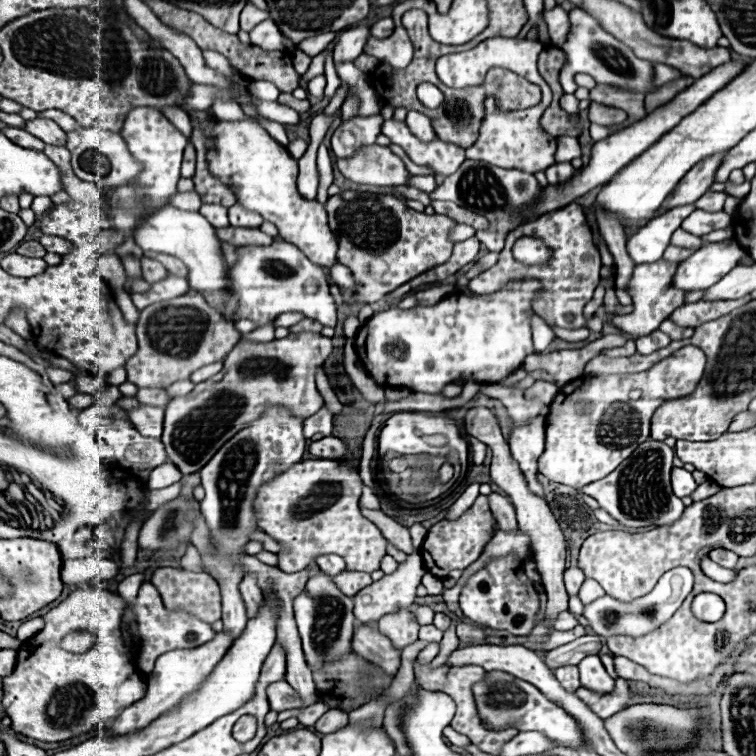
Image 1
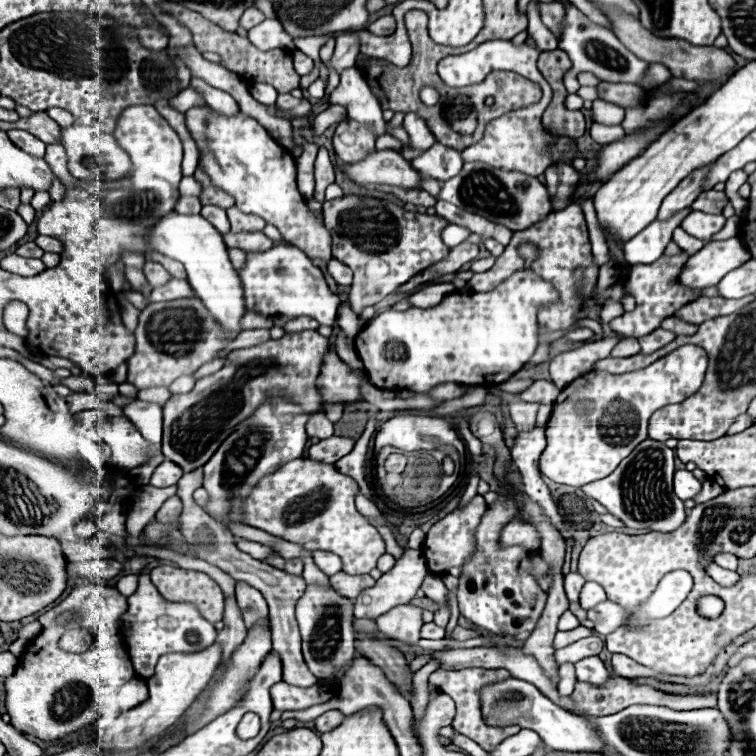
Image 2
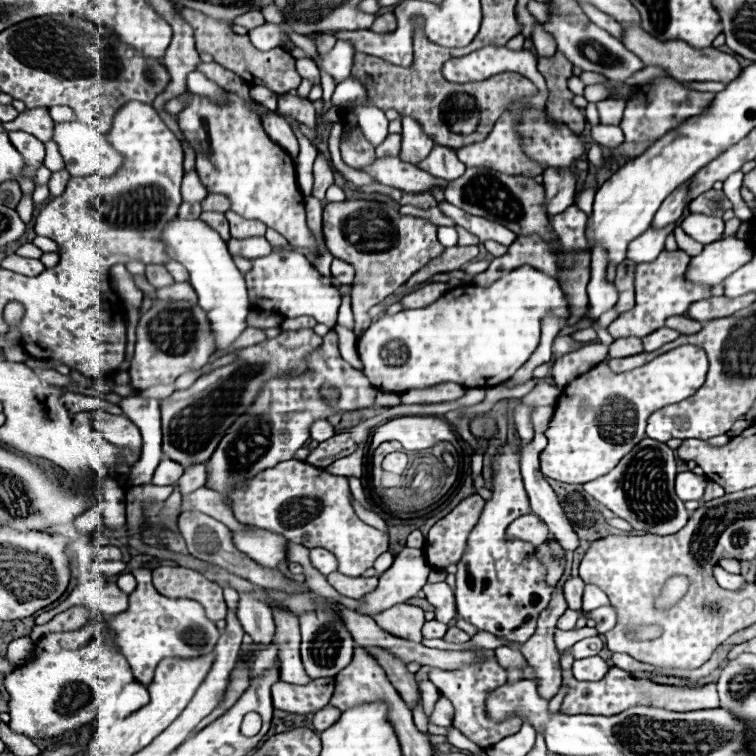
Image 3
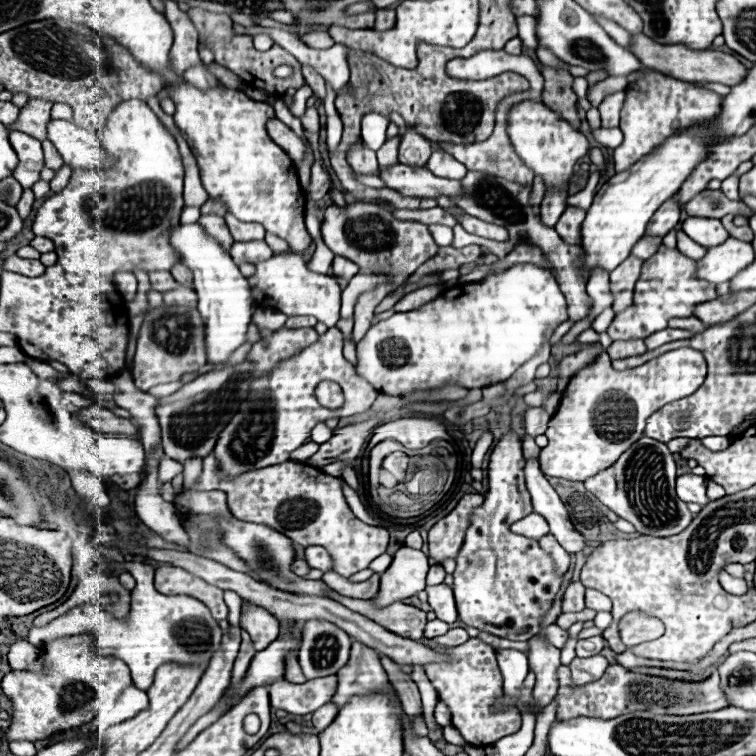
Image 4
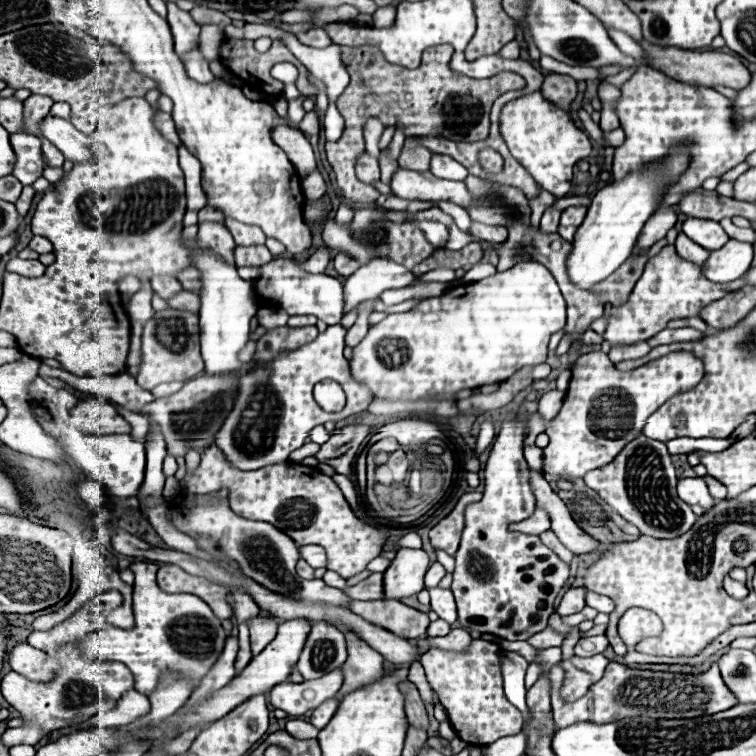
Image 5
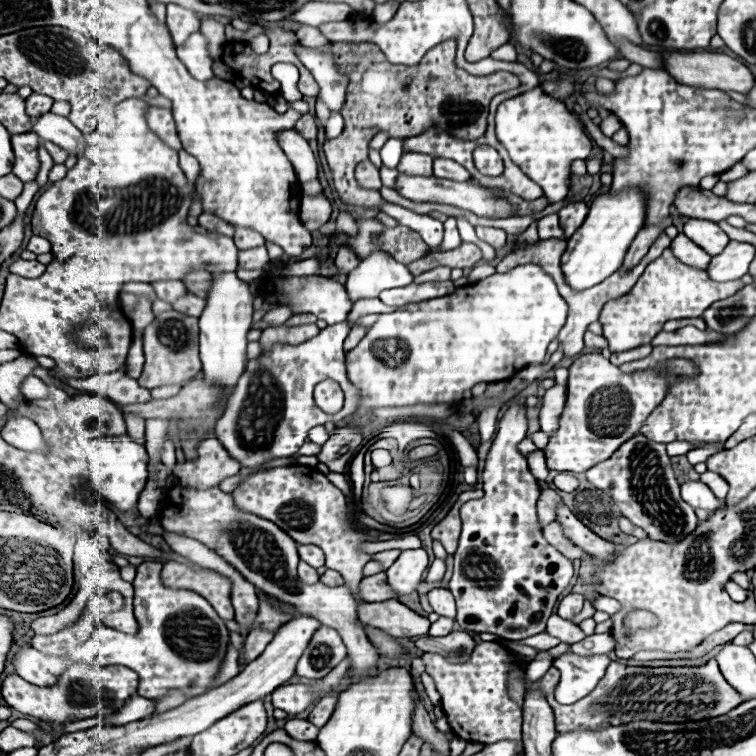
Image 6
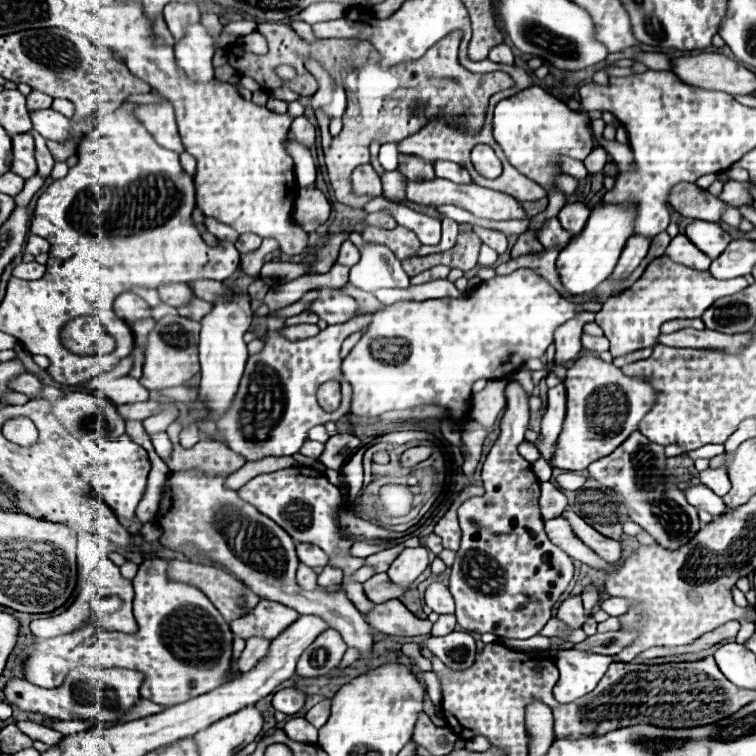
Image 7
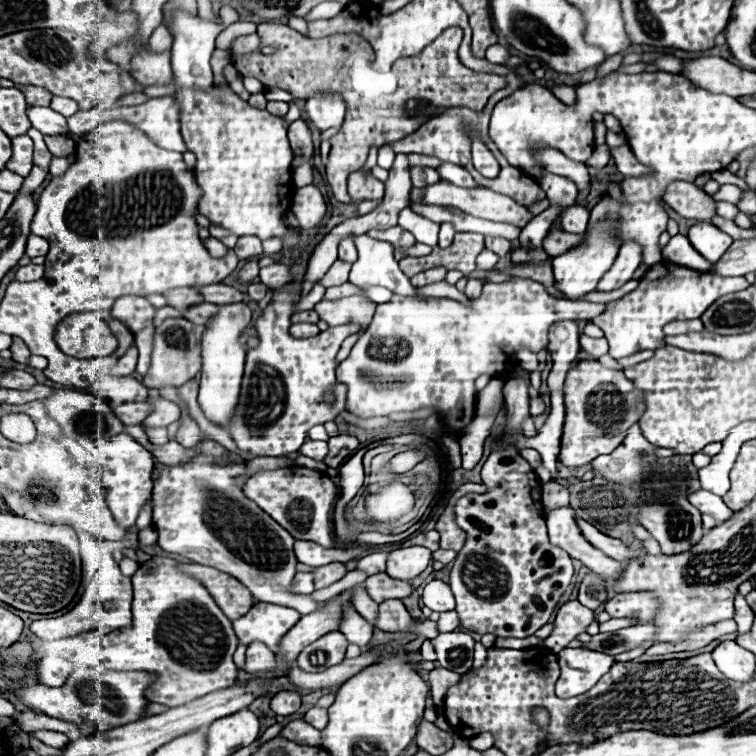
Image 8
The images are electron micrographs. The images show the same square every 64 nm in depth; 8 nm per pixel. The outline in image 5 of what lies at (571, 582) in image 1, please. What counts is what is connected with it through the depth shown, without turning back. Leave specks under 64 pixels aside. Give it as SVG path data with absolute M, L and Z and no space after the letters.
M570 588L566 594L564 594L564 598L562 598L562 602L560 602L560 606L556 608L556 612L560 614L560 616L570 616L570 614L576 614L576 612L580 612L582 608L584 608L584 588Z

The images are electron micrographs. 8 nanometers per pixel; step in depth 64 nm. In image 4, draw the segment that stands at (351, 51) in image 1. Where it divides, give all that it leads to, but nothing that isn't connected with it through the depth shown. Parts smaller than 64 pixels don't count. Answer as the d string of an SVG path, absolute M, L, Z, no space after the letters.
M248 26L244 28L244 36L256 36L256 34L270 34L276 44L280 44L284 50L288 50L300 64L312 66L330 86L334 92L344 88L350 78L348 62L346 62L346 46L334 44L328 50L314 50L298 40L296 34L290 34L280 28L264 28L264 26Z

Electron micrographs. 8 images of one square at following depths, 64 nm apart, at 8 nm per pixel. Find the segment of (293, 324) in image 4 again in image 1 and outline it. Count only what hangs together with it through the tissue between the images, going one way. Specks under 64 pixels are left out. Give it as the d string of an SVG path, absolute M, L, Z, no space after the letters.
M304 318L304 320L300 320L298 324L290 326L288 330L290 330L290 332L320 332L322 326L320 326L320 323L316 320Z

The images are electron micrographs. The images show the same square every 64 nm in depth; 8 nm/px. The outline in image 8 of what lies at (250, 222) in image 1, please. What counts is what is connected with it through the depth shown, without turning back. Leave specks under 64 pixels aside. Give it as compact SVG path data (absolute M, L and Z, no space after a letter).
M242 236L242 238L238 238L238 244L234 246L234 254L240 260L252 258L252 256L262 256L262 242L256 236Z

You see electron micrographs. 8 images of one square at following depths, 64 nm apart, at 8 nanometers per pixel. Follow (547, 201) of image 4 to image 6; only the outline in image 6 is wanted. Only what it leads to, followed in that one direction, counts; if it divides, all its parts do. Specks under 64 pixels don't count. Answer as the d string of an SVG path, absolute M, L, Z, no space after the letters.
M550 214L550 216L544 216L538 220L538 234L540 234L540 240L550 240L550 238L558 238L558 240L564 240L564 232L558 224L558 214Z

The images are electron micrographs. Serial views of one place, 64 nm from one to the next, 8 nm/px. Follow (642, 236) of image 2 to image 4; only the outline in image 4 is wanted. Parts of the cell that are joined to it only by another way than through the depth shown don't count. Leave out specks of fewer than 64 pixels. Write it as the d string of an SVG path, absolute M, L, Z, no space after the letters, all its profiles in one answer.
M644 236L640 238L634 248L632 248L632 256L636 258L642 258L642 260L648 260L650 256L654 256L658 252L658 246L662 244L662 238L650 238L650 236Z

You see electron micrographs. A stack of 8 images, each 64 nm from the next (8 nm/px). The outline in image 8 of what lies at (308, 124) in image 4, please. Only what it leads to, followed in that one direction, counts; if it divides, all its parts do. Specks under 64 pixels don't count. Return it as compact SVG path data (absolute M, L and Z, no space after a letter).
M304 120L292 122L288 126L288 138L294 150L294 162L292 162L292 170L294 170L296 164L302 164L304 160L312 158L312 136L310 136L308 124Z

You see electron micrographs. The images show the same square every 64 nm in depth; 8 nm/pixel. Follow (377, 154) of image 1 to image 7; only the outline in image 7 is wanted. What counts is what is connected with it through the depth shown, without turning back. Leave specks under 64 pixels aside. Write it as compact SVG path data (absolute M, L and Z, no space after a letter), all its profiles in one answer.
M434 178L434 180L422 180L422 182L408 182L406 184L406 198L410 202L416 204L424 204L424 206L442 206L442 204L454 204L458 208L464 208L468 212L472 212L478 218L486 218L486 220L522 220L526 218L524 208L520 206L520 202L508 194L484 188L484 186L476 186L476 184L454 184L450 180L444 178Z

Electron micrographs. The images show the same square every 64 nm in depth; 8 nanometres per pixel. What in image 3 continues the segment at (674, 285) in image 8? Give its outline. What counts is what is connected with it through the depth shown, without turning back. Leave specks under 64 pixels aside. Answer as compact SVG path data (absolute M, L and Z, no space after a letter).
M664 250L660 252L656 260L652 260L652 264L638 264L636 268L636 306L628 312L622 312L608 326L608 332L614 338L630 338L630 336L644 338L664 328L664 322L670 316L684 316L690 304L710 298L712 294L706 284L688 284L688 280L684 280L688 264L690 264L690 256L682 250L674 250L674 252Z

